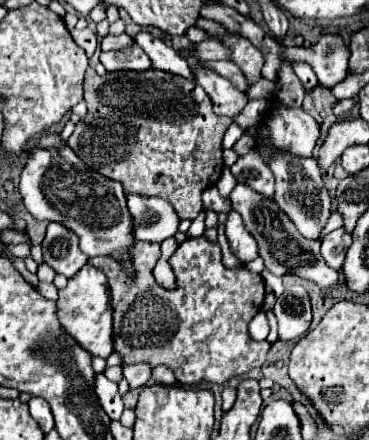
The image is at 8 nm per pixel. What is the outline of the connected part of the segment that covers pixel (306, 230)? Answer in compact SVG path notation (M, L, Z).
M278 157L278 161L270 161L268 165L276 177L276 205L290 217L302 237L320 239L320 229L324 227L330 215L330 195L322 183L322 175L318 173L316 159L302 157Z

